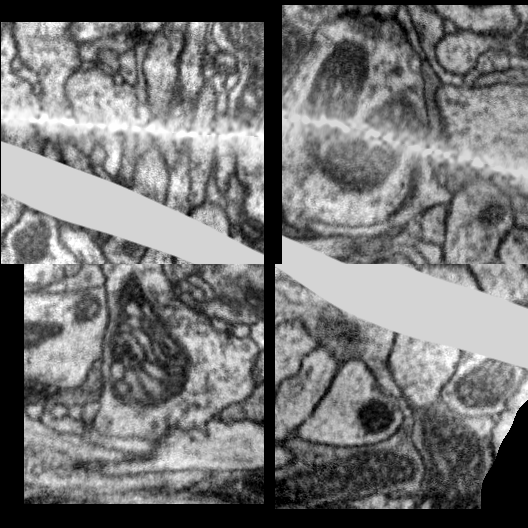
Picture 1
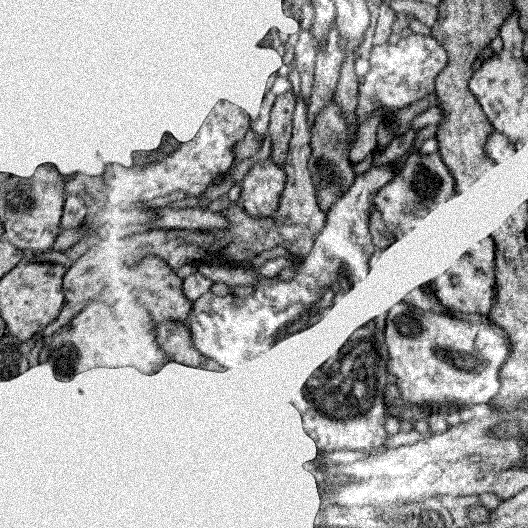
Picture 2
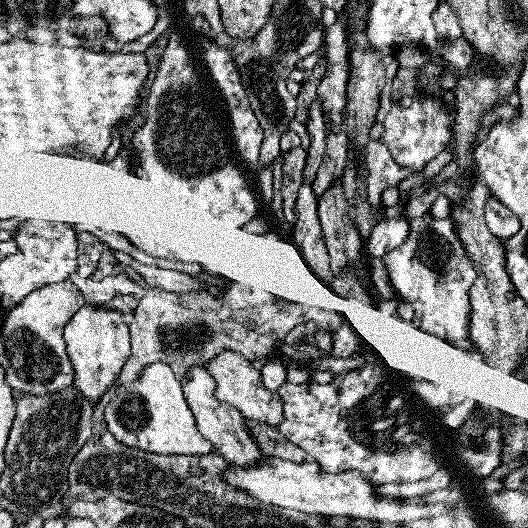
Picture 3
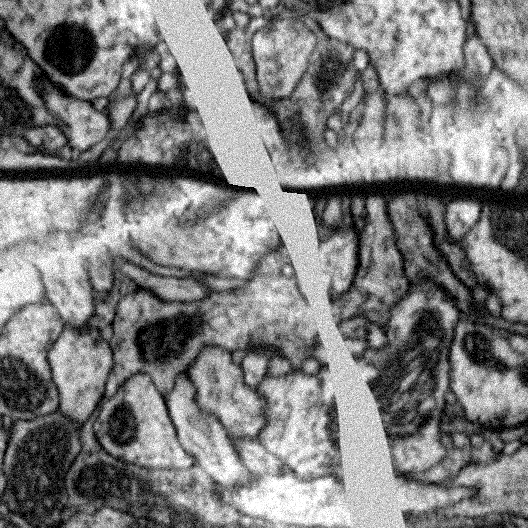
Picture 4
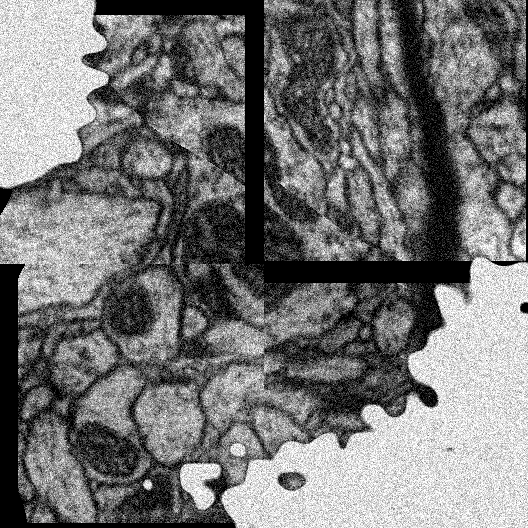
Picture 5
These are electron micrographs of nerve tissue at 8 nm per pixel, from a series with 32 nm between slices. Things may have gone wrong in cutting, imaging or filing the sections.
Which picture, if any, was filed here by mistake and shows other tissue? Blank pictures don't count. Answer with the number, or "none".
none

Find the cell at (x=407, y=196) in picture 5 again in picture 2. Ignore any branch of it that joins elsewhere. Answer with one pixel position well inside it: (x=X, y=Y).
(x=332, y=173)

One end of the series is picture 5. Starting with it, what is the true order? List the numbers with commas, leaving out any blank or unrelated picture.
5, 2, 1, 3, 4

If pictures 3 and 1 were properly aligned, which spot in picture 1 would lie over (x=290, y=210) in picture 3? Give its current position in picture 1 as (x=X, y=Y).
(x=196, y=194)

